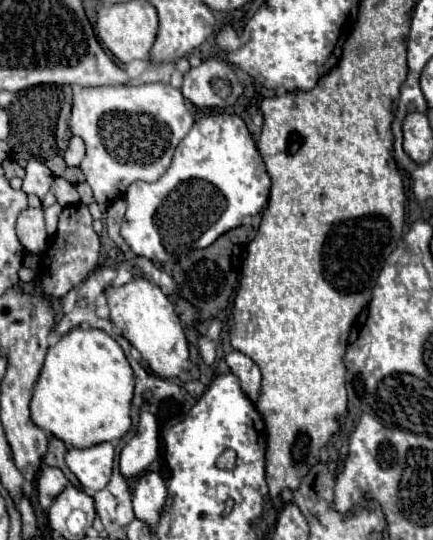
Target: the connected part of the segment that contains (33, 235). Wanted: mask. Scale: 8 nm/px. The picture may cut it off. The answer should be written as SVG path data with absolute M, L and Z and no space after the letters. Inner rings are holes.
M26 208L18 216L16 234L26 252L44 252L48 246L48 234L44 228L42 208Z

